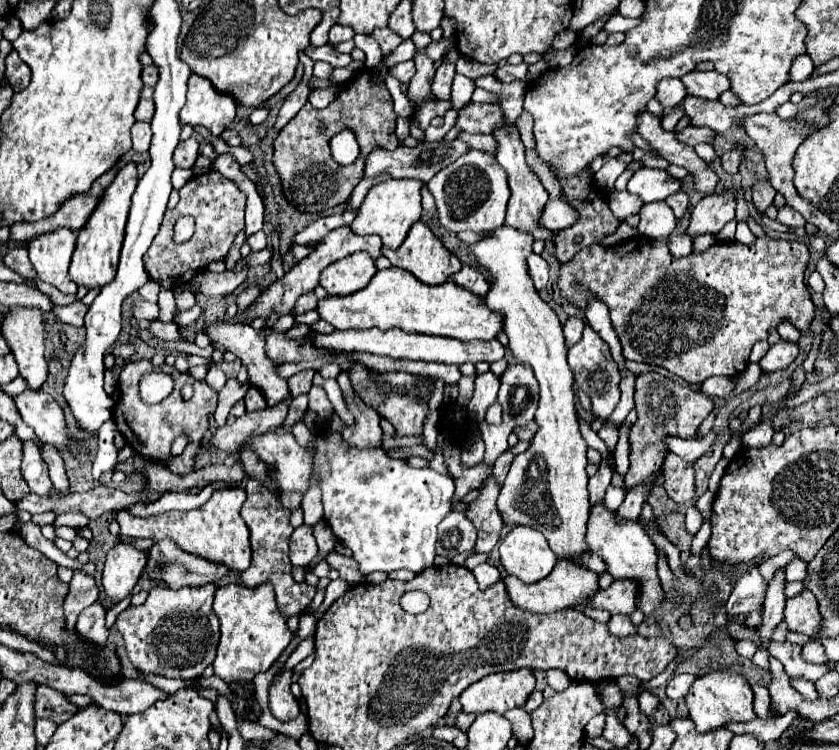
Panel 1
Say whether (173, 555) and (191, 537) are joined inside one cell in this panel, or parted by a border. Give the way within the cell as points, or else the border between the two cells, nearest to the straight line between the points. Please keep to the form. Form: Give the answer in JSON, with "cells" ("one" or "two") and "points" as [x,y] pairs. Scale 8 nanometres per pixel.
{"cells":"two","points":[[155,542],[170,538],[185,552],[196,554],[210,561],[225,563],[230,568],[230,571]]}

